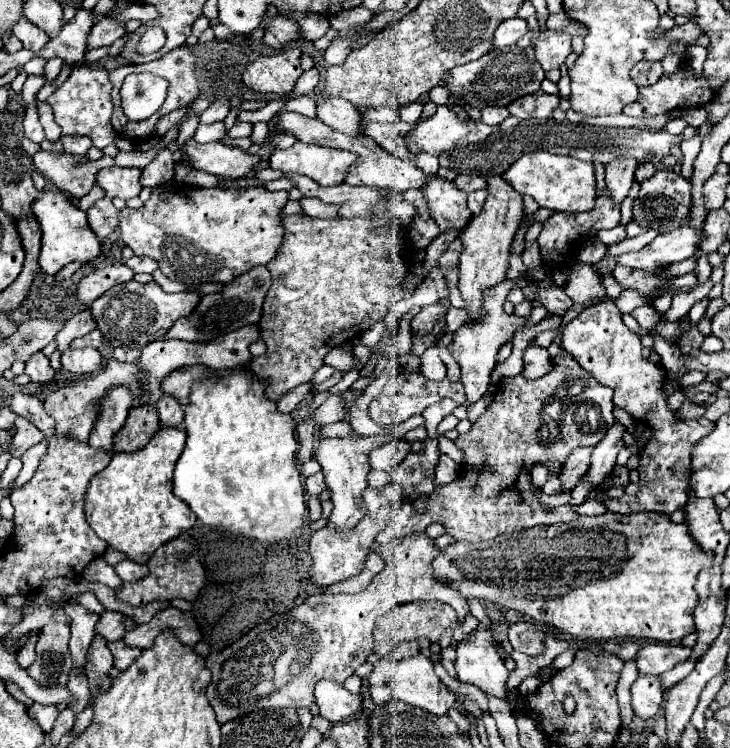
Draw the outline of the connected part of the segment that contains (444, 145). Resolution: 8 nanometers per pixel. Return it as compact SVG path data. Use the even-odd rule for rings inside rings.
M438 106L434 116L418 122L408 138L408 146L414 156L418 156L422 150L438 156L440 152L454 150L456 146L482 142L496 130L498 126L488 126L474 120L462 122L450 106Z

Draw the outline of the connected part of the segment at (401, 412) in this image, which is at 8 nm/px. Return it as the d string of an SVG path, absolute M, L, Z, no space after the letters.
M402 372L398 374L396 378L392 378L390 384L386 384L380 392L378 398L374 398L368 406L368 412L370 412L370 418L380 424L380 426L396 426L404 420L408 420L410 416L414 414L422 414L424 408L428 408L430 404L436 404L440 402L442 398L452 398L452 400L458 400L460 404L466 402L466 396L464 396L464 388L460 382L450 382L448 378L444 378L442 382L432 382L428 378L424 378L422 374L410 374L410 372Z

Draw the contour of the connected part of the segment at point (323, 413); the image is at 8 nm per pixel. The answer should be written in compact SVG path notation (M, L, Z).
M328 396L328 400L314 412L314 416L312 416L314 424L324 426L324 424L330 424L330 422L342 420L344 418L344 406L340 402L342 402L340 396Z

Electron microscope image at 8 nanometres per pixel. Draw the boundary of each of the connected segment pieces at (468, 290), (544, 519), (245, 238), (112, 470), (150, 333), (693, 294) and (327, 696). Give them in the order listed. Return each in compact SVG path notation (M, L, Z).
M502 176L488 178L488 192L490 192L490 196L484 204L482 214L474 216L468 222L468 226L460 232L464 252L460 254L458 288L460 288L462 300L466 302L464 310L468 314L468 322L476 322L486 314L484 306L482 306L482 290L492 288L506 278L510 244L514 240L514 234L516 234L520 220L522 220L522 214L524 214L522 196Z
M568 354L558 358L552 372L538 380L528 380L522 374L500 380L486 412L466 434L454 440L466 456L458 478L434 488L424 514L402 518L404 532L422 532L432 522L438 522L456 540L482 542L498 534L578 518L572 506L546 512L532 492L530 470L546 460L564 462L572 448L596 446L614 424L612 408L612 388L592 380L590 372Z
M180 186L176 192L168 194L168 200L160 198L158 188L154 188L152 198L140 210L124 208L120 212L120 236L136 256L150 256L160 264L160 270L176 282L182 284L202 284L202 282L232 282L238 276L250 272L254 266L268 264L282 240L282 208L288 202L288 192L270 192L264 186L256 188L192 188Z
M144 404L130 410L126 424L114 436L114 444L122 446L114 448L110 464L90 480L84 496L86 520L110 548L124 552L138 564L146 564L158 546L178 538L196 522L188 504L172 494L174 464L186 444L186 432L182 426L162 426L158 432L158 412L154 406Z
M130 280L128 284L118 284L116 288L110 288L106 294L102 294L92 304L92 314L98 324L98 330L102 336L110 342L112 348L144 348L148 342L154 342L172 328L172 324L178 318L188 316L192 308L196 308L196 302L200 302L200 294L196 292L178 292L168 294L164 292L156 282L138 284L136 280Z
M706 280L704 284L700 284L698 288L690 290L690 292L676 292L674 298L672 298L672 306L670 306L670 310L666 312L664 320L666 320L666 322L678 322L682 316L686 316L686 314L690 312L690 308L692 308L698 300L702 300L702 298L706 298L706 296L710 294L712 286L714 286L714 284L712 284L710 280Z
M320 680L316 684L316 704L320 708L320 714L330 722L338 724L346 720L348 716L356 714L360 710L362 696L350 694L342 684L332 680Z

